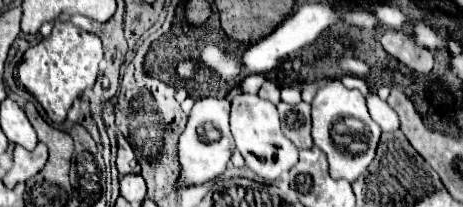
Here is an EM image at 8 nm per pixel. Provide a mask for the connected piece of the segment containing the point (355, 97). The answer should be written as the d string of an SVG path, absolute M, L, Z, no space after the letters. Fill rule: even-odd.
M330 80L328 84L324 84L322 88L318 88L314 100L312 100L312 138L314 144L328 156L328 164L330 164L330 176L332 178L344 178L348 182L356 180L372 162L374 152L376 152L376 144L380 138L380 126L370 118L368 110L366 110L366 102L364 96L358 90L348 90L340 80ZM348 118L356 118L364 124L366 130L366 150L360 154L352 154L348 152L348 144L356 134L364 134L364 132L352 132L348 128Z

